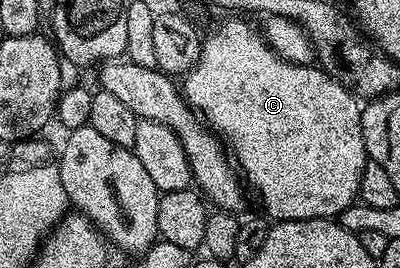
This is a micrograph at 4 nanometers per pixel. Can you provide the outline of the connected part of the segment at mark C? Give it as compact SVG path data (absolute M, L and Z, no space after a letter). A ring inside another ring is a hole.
M230 16L227 22L222 22L210 35L202 38L202 51L200 60L195 64L193 69L189 70L180 82L180 93L189 106L203 116L209 125L225 141L228 141L234 148L232 149L235 161L238 163L241 175L254 188L255 192L262 197L262 206L267 210L265 213L271 219L291 222L292 220L312 220L313 218L337 219L343 212L344 208L355 205L358 198L358 189L360 188L360 178L367 164L366 145L362 135L362 106L359 99L350 93L348 88L341 86L331 74L319 68L317 65L301 66L292 64L284 60L266 43L257 29L254 30L245 22L245 17Z

